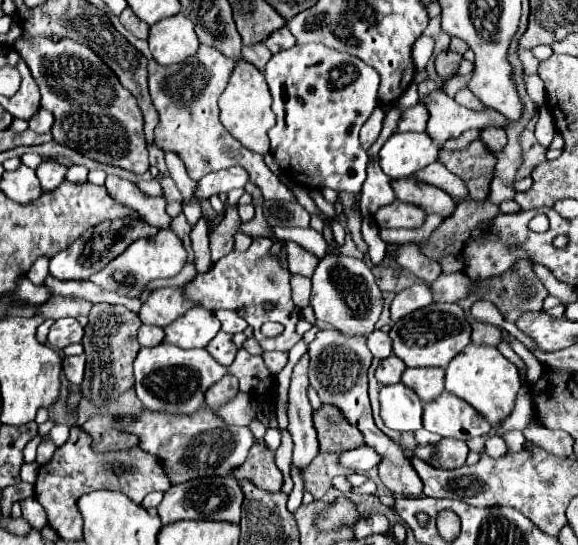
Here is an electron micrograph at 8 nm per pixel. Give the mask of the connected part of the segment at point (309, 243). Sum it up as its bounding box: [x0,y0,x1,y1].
[272,227,326,257]

